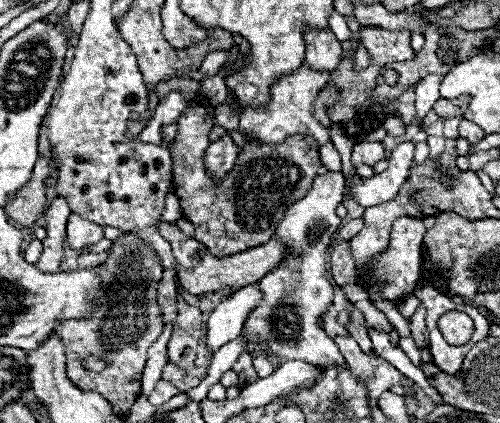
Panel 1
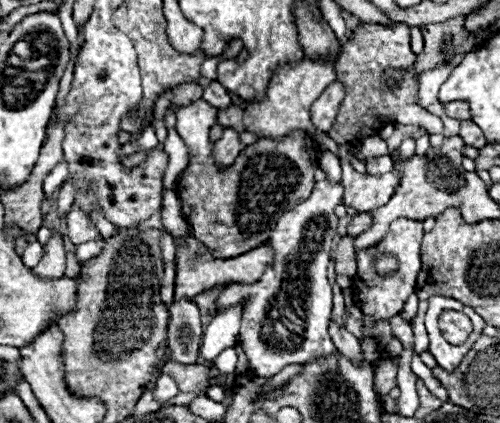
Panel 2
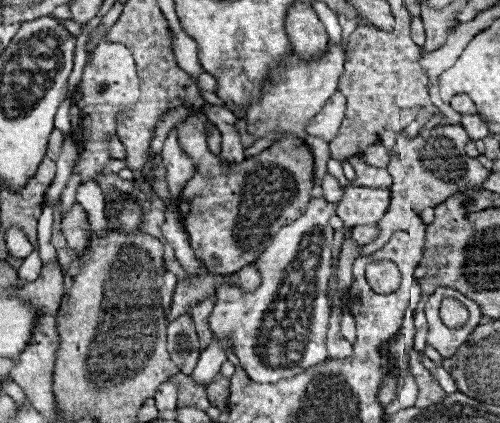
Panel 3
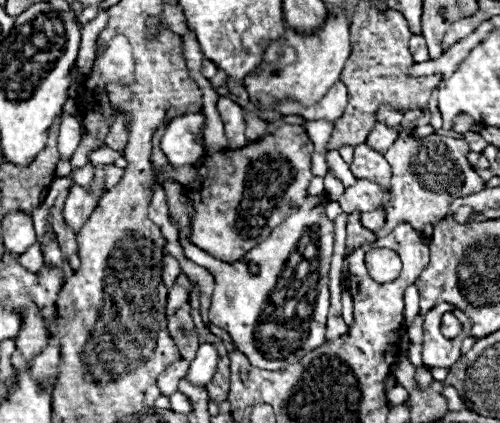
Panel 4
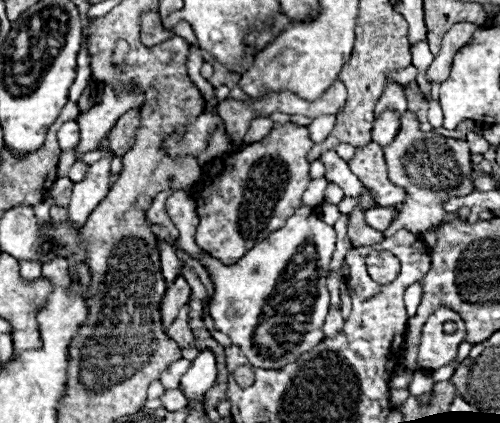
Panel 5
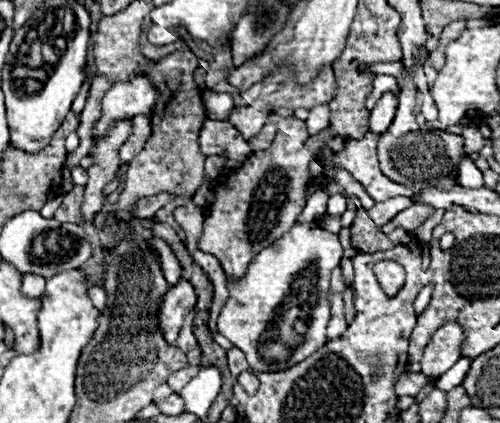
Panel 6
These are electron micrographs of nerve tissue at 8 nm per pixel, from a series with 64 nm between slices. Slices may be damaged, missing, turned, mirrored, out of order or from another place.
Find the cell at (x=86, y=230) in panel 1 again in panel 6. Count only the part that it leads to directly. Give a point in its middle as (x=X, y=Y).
(x=105, y=154)

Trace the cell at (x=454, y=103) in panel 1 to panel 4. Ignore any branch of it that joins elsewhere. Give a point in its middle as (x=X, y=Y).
(x=463, y=123)

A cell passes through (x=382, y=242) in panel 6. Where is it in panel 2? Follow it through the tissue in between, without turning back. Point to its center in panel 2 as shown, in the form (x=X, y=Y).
(x=346, y=263)

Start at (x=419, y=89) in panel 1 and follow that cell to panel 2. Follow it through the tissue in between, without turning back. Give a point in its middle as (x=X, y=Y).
(x=430, y=82)

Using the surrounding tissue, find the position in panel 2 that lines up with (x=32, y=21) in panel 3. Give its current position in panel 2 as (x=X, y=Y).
(x=33, y=9)

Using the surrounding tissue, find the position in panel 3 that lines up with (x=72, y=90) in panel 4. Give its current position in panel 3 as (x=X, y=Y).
(x=71, y=102)

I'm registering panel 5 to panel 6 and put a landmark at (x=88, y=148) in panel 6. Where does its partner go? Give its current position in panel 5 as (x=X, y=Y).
(x=82, y=142)

